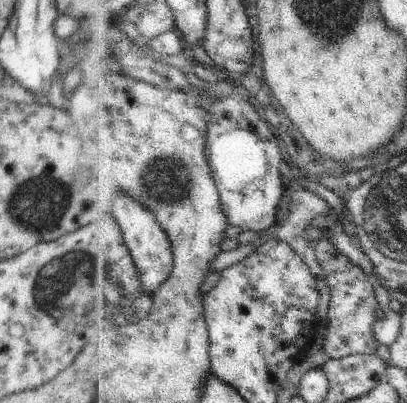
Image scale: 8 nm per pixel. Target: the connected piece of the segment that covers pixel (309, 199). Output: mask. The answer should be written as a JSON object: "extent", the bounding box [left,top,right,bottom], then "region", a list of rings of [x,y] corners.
{"extent":[278,189,334,279],"region":[[[308,189],[295,191],[290,205],[290,216],[283,226],[278,227],[278,236],[288,242],[296,254],[310,266],[316,279],[325,276],[325,271],[317,259],[316,248],[308,240],[306,230],[312,223],[318,222],[319,216],[332,214],[334,208],[328,200]]]}

